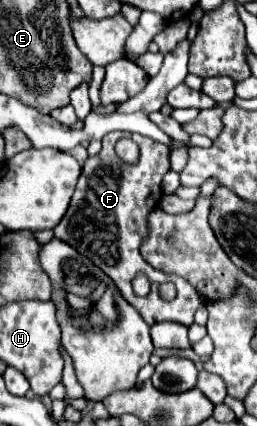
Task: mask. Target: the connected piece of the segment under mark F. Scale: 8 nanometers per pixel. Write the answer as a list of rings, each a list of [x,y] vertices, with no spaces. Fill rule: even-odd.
[[[112,131],[108,135],[104,135],[102,139],[102,151],[98,153],[98,157],[90,157],[86,159],[84,167],[82,167],[82,175],[78,179],[74,197],[70,201],[70,207],[66,211],[66,215],[62,217],[62,221],[54,227],[54,235],[62,241],[66,241],[68,245],[76,247],[84,257],[88,257],[96,267],[100,267],[120,289],[122,297],[142,315],[142,319],[148,325],[160,323],[160,321],[174,321],[174,323],[182,323],[182,325],[192,325],[194,323],[194,313],[198,307],[202,307],[202,299],[200,295],[196,295],[196,291],[192,289],[192,285],[178,277],[178,275],[168,275],[162,273],[154,267],[150,267],[138,247],[146,235],[146,215],[148,211],[152,211],[160,197],[162,197],[162,177],[164,173],[170,169],[170,151],[164,143],[152,141],[144,135],[130,135],[138,147],[140,147],[140,161],[132,167],[126,167],[118,161],[118,157],[114,155],[114,143],[118,141],[118,137],[124,137],[128,133],[122,131]],[[144,273],[148,277],[150,285],[150,293],[146,297],[138,297],[132,289],[132,279]],[[172,281],[176,285],[176,299],[174,301],[164,301],[160,297],[160,285]]]

